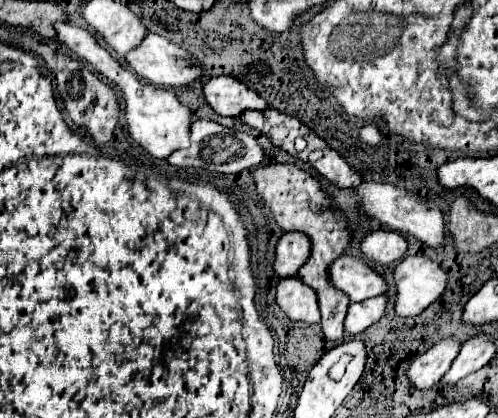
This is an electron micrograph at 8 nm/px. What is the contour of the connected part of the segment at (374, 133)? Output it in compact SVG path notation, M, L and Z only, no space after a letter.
M368 124L368 126L364 126L360 130L360 138L362 138L362 142L366 142L370 146L376 146L380 142L380 138L382 138L380 136L380 128L376 124Z

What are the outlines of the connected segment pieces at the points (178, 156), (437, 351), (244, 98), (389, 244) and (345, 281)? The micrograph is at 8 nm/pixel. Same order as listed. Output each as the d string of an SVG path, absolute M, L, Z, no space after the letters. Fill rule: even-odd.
M196 120L192 124L192 146L188 150L178 150L176 154L172 154L168 158L168 162L178 168L188 168L188 166L206 168L206 164L208 164L208 170L212 170L212 172L238 174L252 166L260 166L264 162L264 158L266 158L266 154L252 134L220 126L212 120Z
M454 336L442 338L432 348L428 348L424 354L416 356L410 364L410 380L416 388L430 388L446 374L450 368L450 362L458 356L460 342Z
M216 76L204 84L208 104L220 116L238 118L244 110L264 110L268 102L234 76Z
M376 230L362 240L360 248L366 260L372 260L376 264L392 264L404 258L408 242L400 232Z
M348 254L340 256L330 266L330 278L332 284L350 298L350 302L362 302L388 290L388 284L380 272L376 272L362 258L354 258Z

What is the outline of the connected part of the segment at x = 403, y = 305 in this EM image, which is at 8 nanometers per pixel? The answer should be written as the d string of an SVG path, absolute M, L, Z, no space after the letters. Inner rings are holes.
M408 256L396 270L398 298L396 314L398 316L416 316L432 302L436 302L446 290L446 272L438 262L428 256Z

